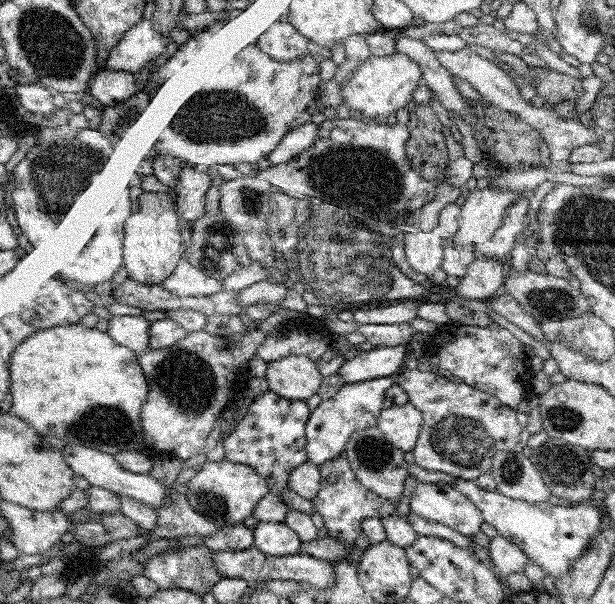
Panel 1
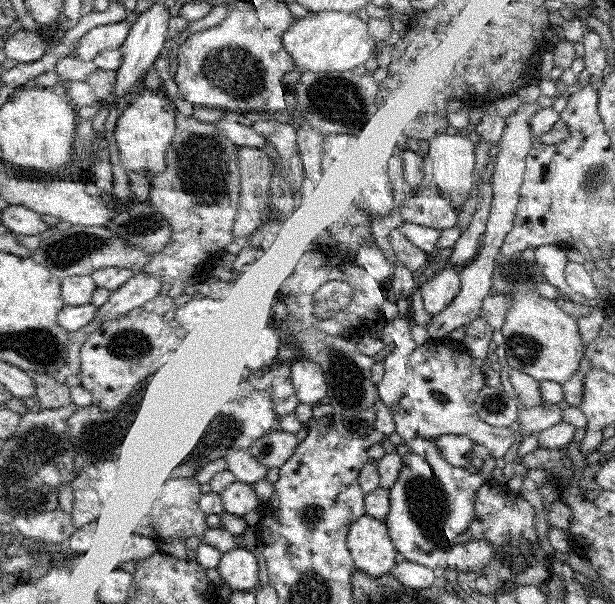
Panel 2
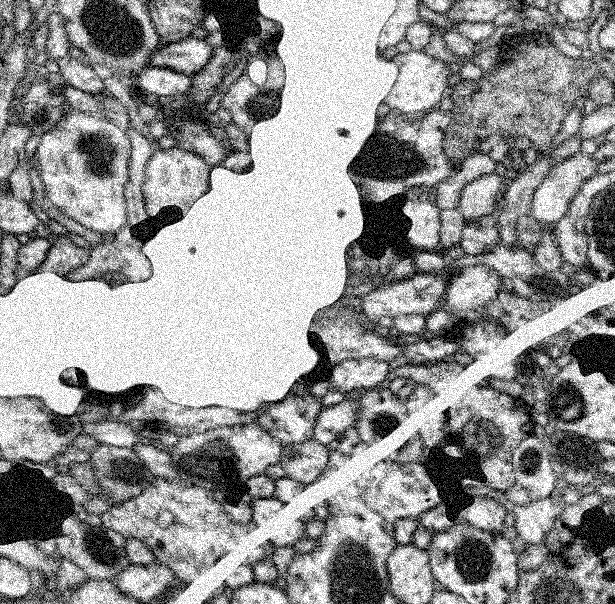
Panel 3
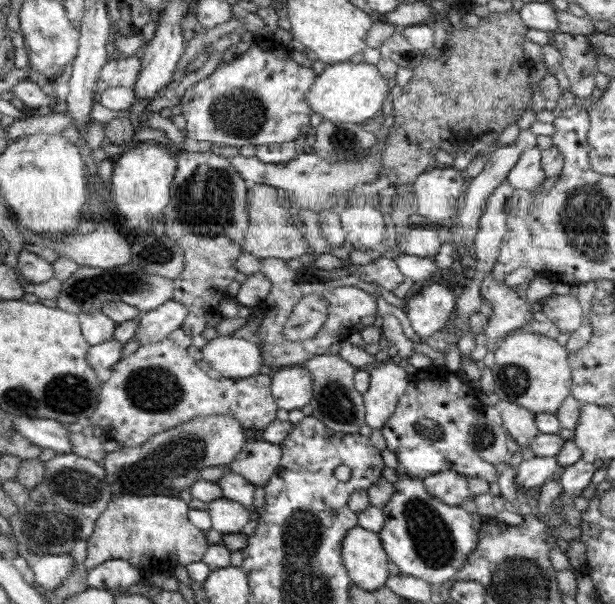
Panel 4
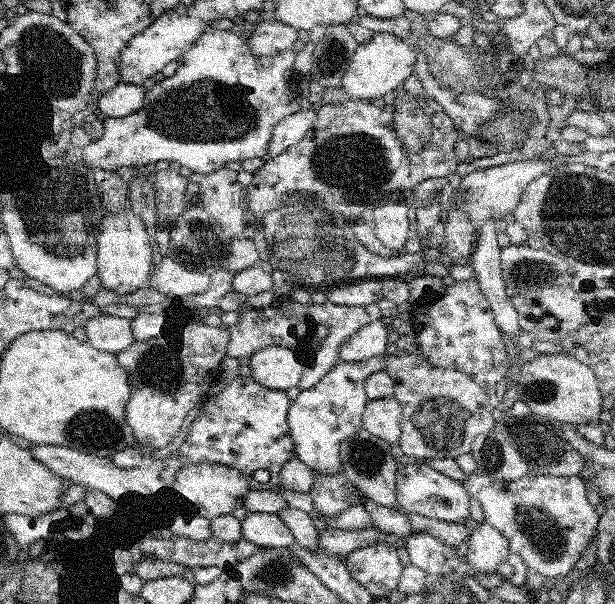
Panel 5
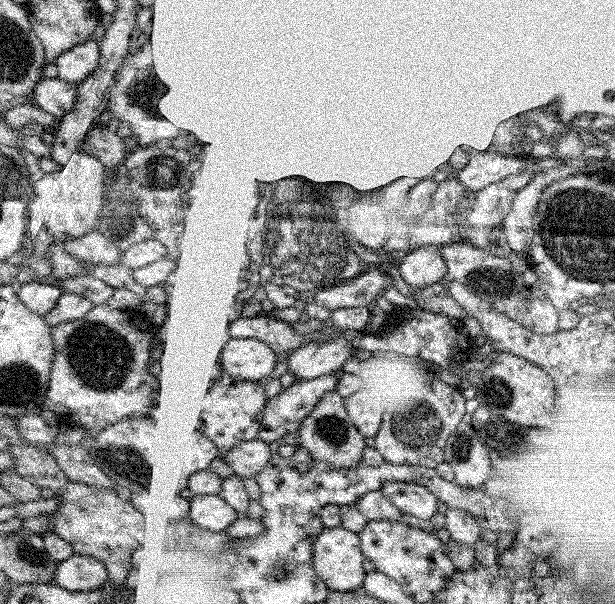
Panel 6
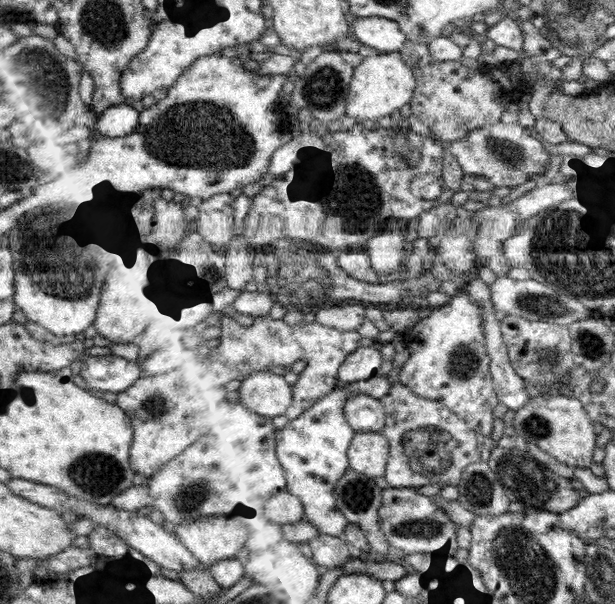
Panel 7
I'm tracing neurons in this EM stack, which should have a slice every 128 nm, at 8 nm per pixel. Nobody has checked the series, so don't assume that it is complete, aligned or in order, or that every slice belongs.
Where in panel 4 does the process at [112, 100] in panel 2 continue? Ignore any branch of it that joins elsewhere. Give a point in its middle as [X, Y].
[162, 53]

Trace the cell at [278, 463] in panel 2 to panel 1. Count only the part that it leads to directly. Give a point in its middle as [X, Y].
[305, 480]

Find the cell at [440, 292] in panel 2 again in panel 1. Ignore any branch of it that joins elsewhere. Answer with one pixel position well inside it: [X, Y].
[483, 277]

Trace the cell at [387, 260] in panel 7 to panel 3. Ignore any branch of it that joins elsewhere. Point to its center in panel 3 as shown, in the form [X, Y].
[418, 222]

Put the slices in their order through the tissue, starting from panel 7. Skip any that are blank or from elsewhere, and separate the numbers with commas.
7, 5, 1, 6, 3, 4, 2

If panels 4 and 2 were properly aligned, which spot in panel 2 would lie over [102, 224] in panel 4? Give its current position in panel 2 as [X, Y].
[97, 186]

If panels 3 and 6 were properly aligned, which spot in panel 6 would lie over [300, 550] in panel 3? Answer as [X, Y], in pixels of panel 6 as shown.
[221, 533]

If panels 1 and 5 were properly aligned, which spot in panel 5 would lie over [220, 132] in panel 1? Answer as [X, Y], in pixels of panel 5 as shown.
[208, 129]

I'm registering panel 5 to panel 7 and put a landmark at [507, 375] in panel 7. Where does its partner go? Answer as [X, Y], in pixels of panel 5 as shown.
[520, 344]

